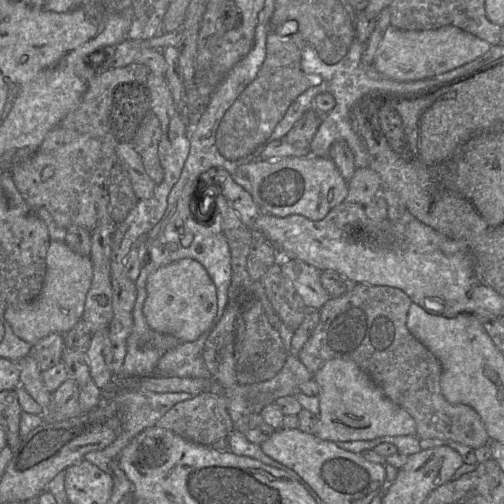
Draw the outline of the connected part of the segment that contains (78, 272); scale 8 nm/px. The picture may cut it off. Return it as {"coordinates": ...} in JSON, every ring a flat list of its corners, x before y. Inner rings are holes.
{"coordinates":[[51,241,46,255,46,271,40,294,21,307,4,308,4,319,13,333,24,342,34,345,53,334,65,334,82,318,86,294,92,281,92,262,89,256,72,251,64,242]]}

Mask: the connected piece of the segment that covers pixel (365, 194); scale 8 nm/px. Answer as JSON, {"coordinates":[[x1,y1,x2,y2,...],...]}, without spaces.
{"coordinates":[[369,166,355,168,349,181,346,201,366,206,376,195,382,194,382,181,379,174]]}

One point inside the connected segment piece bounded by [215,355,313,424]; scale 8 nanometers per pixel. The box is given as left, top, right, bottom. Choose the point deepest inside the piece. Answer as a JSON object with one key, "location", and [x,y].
{"location":[241,399]}

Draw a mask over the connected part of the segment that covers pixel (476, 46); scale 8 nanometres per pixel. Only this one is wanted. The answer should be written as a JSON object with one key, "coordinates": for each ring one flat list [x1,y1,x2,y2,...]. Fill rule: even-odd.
{"coordinates":[[390,25,376,51,374,67,393,80,419,81,472,62,485,55,491,47,488,42,451,25,432,30,401,30]]}

